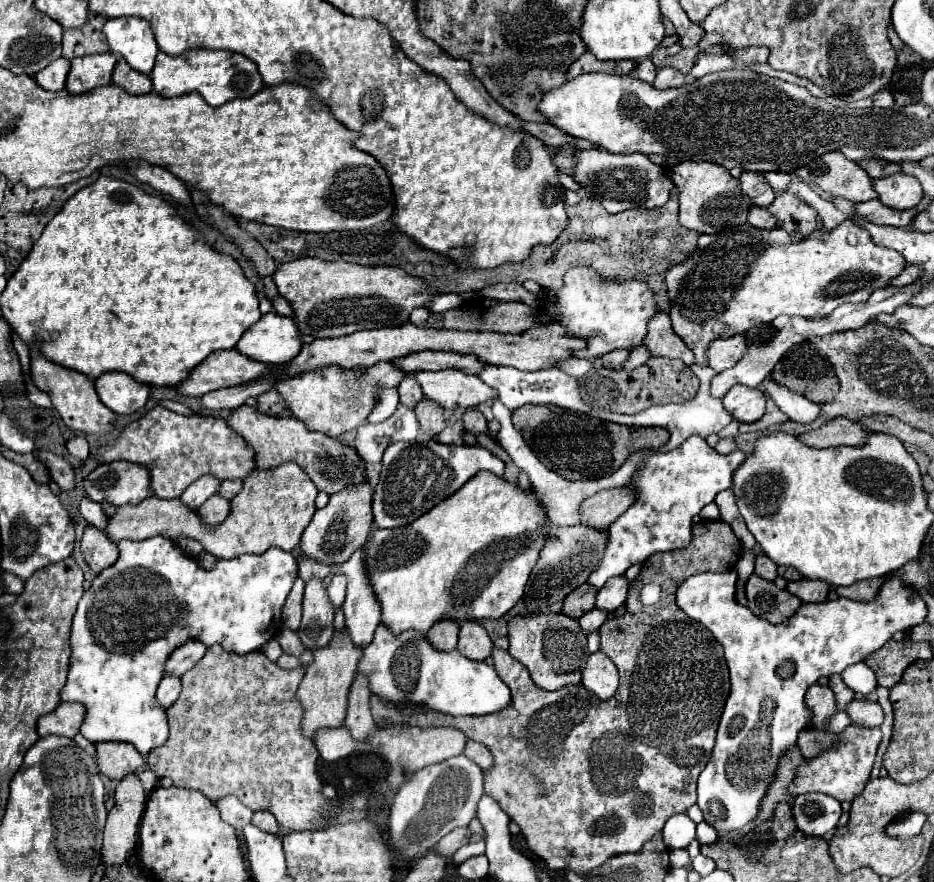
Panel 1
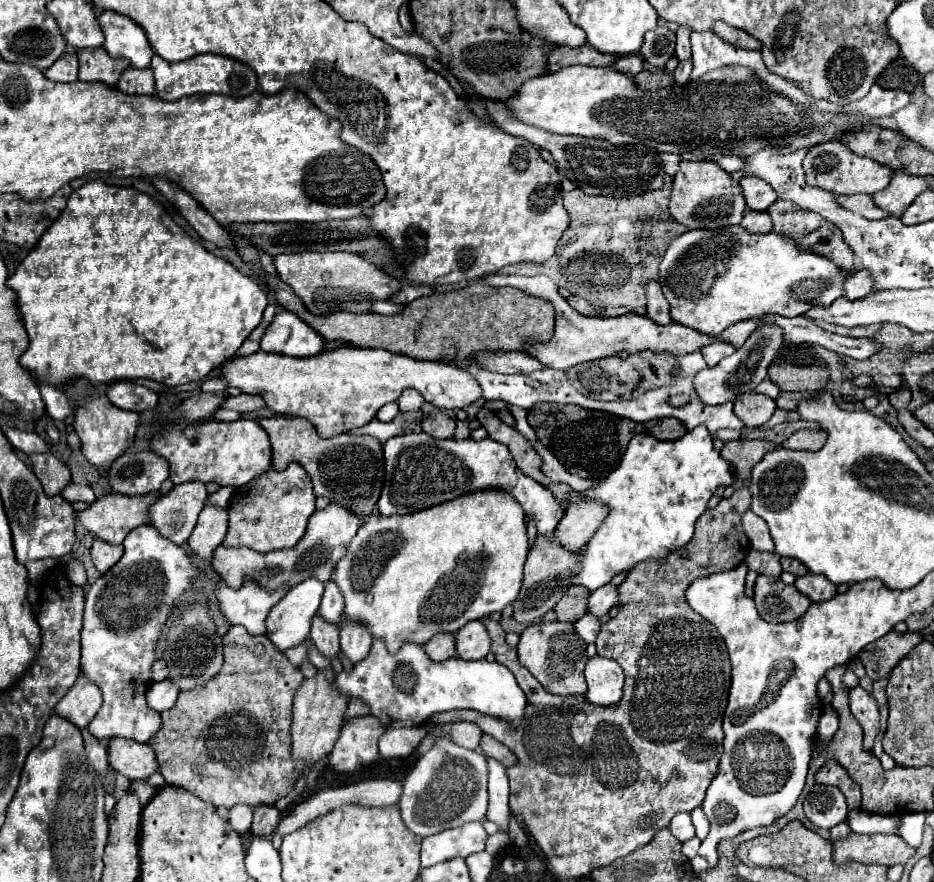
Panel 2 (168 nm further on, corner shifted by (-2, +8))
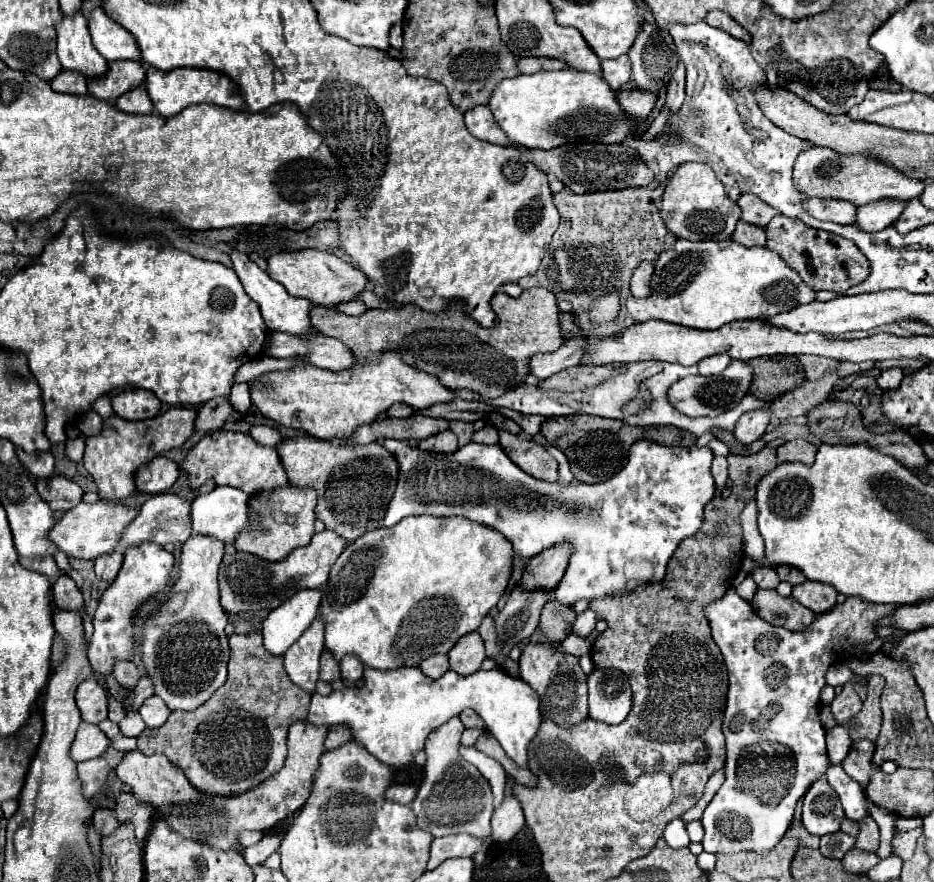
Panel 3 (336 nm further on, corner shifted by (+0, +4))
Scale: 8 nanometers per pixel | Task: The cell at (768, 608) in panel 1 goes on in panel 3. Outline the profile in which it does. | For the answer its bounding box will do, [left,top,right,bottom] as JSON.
[752,590,816,632]

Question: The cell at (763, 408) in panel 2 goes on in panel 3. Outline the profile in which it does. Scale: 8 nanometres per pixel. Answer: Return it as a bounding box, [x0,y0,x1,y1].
[734,408,770,446]

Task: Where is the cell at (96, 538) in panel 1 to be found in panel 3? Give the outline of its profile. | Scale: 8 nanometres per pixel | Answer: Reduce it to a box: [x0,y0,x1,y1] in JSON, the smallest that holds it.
[94,552,122,582]

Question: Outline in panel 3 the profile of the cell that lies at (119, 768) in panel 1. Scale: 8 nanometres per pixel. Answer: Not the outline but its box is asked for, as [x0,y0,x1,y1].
[116,722,328,852]

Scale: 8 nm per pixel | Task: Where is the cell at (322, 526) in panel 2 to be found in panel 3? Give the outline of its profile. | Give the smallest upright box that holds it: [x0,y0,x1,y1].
[220,530,346,614]

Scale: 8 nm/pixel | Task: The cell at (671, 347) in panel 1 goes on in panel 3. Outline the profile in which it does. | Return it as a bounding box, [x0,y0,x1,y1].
[630,262,654,298]

